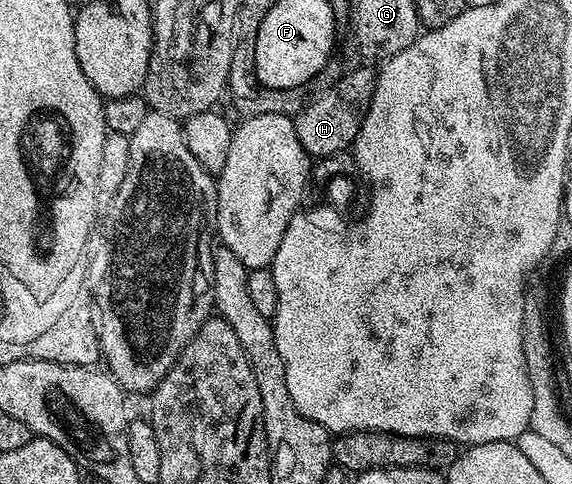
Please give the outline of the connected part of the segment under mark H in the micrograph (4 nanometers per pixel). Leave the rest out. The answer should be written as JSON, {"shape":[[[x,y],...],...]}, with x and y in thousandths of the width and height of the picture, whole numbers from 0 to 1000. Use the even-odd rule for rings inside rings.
{"shape":[[[628,132],[622,145],[608,149],[601,161],[593,161],[559,202],[535,213],[523,233],[514,238],[519,264],[519,289],[526,289],[526,306],[544,320],[545,329],[577,326],[580,318],[598,318],[619,295],[628,279],[628,258],[645,231],[649,200],[656,188],[657,147],[647,145],[647,134]]]}

